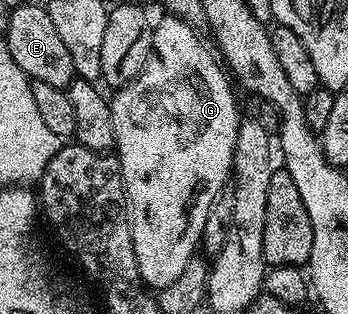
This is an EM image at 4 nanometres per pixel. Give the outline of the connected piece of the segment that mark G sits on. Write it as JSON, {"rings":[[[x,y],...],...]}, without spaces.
{"rings":[[[164,16],[160,23],[157,21],[152,28],[152,52],[155,61],[160,61],[160,66],[155,66],[155,64],[145,66],[144,71],[133,82],[119,87],[113,93],[116,95],[111,95],[110,98],[112,119],[114,120],[114,153],[120,159],[120,175],[124,178],[124,190],[128,193],[128,217],[132,219],[132,239],[140,269],[140,281],[156,292],[165,290],[170,284],[174,284],[174,280],[178,280],[178,276],[182,276],[182,268],[186,268],[186,264],[197,253],[198,247],[201,245],[202,228],[206,228],[206,216],[210,212],[210,204],[214,204],[214,196],[218,196],[220,189],[229,185],[236,137],[242,121],[242,115],[236,111],[236,94],[232,91],[231,86],[233,83],[230,81],[225,67],[218,61],[217,55],[215,53],[212,55],[208,51],[207,44],[200,39],[200,33],[201,31],[197,27],[190,25],[183,18]]]}

